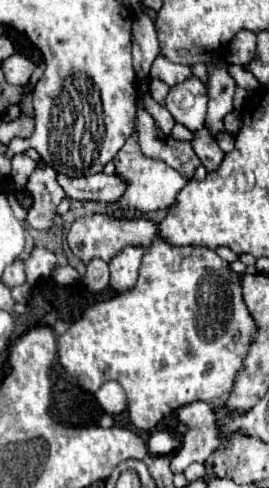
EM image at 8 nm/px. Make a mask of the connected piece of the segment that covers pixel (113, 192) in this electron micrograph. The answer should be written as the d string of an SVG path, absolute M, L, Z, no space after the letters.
M97 173L97 175L89 175L89 177L67 177L67 175L57 175L59 185L63 187L65 195L71 199L87 199L87 201L103 201L103 203L111 203L111 201L119 201L127 189L127 183L121 175L113 173L113 175L105 175L105 173Z

